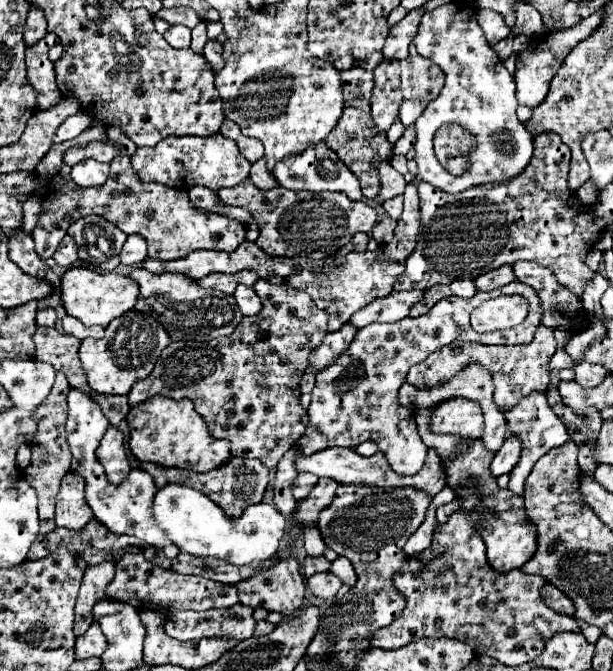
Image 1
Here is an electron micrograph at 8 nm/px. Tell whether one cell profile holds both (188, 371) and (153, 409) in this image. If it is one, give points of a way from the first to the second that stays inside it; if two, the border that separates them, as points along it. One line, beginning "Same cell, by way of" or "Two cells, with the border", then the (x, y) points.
Two cells, with the border (130, 408), (140, 405), (143, 401), (148, 401), (151, 397), (157, 395), (176, 400), (187, 398), (194, 403), (195, 411), (205, 419), (210, 429)

